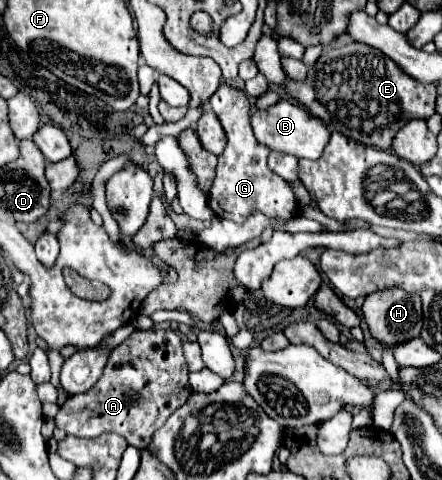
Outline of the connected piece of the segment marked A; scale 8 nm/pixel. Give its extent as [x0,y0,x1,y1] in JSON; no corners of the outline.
[53,329,191,449]

